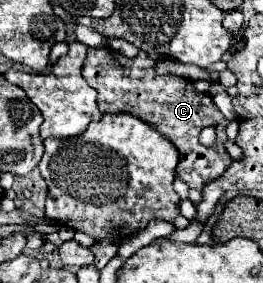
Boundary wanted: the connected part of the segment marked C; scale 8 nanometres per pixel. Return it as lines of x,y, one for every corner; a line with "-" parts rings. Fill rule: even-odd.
90,48
86,66
82,70
86,82
94,86
98,92
98,108
100,112
128,112
134,116
140,116
142,120
150,122
162,136
166,136
180,152
180,164
176,168
176,178
184,180
190,188
202,190
204,184
210,180
222,176
226,168
230,166
232,158
228,156
224,142
228,120
224,114
214,106
212,98
208,94
202,94
194,88
194,84
186,78
168,74
158,76
154,72
154,60
148,58
146,52
140,52
138,58
130,60
110,48
-
214,126
216,128
216,142
212,146
202,146
198,136
202,128

